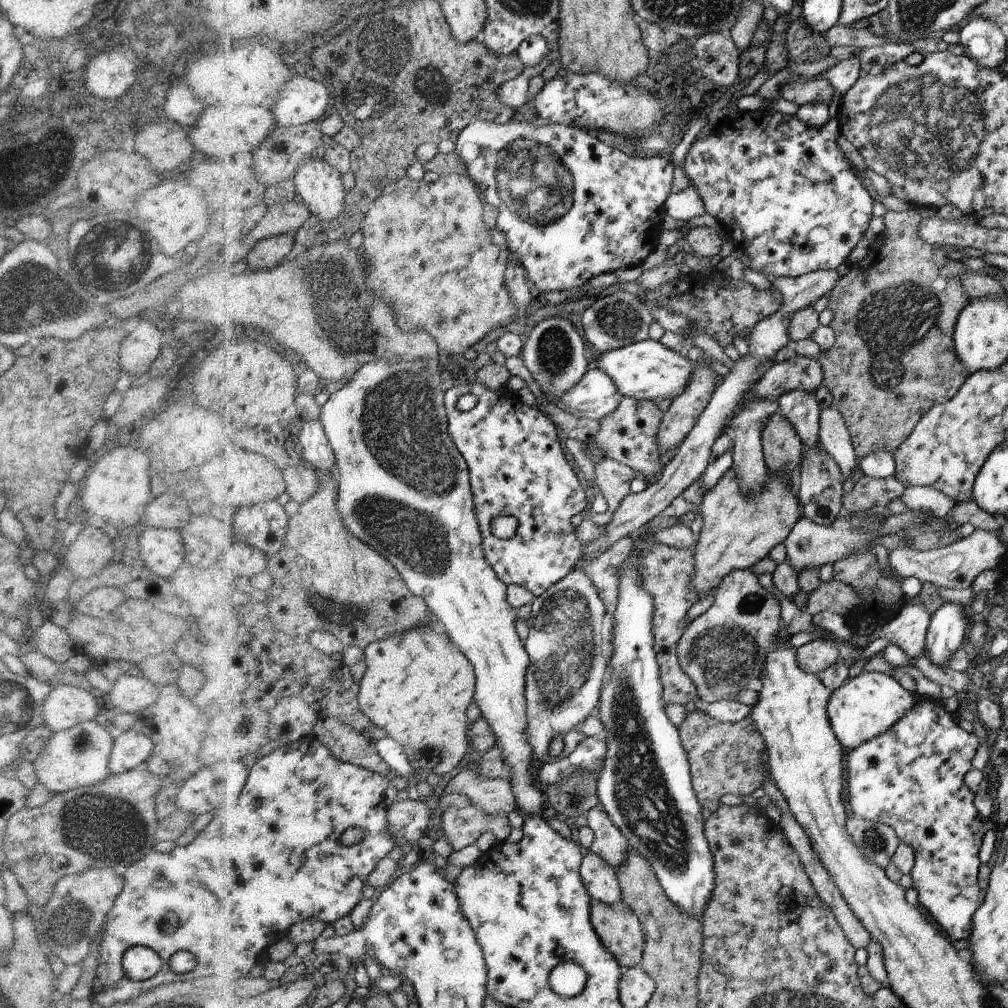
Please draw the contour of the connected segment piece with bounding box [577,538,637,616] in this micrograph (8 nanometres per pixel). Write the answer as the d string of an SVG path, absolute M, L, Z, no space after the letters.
M632 538L620 539L612 548L609 548L604 555L601 554L594 561L582 562L577 565L594 580L602 600L609 608L608 616L611 616L618 600L617 572L624 560L629 559L631 550L637 547L637 543Z

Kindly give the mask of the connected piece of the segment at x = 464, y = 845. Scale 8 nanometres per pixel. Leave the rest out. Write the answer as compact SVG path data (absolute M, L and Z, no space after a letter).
M469 804L464 808L450 807L443 813L442 833L454 851L473 849L484 832L493 832L498 844L506 842L511 827L507 813L485 815L479 808Z

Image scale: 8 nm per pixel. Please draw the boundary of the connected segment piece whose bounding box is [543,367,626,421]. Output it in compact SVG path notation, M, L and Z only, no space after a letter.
M592 367L576 387L556 399L547 393L548 401L576 418L600 421L611 415L626 398L604 369Z

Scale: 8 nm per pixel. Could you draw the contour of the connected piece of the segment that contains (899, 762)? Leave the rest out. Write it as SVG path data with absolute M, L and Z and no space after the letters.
M918 697L917 706L894 728L854 749L848 758L848 792L854 817L890 825L901 842L913 848L915 863L909 873L913 888L918 891L920 906L926 908L927 914L952 940L968 940L973 932L973 916L985 900L984 890L978 886L978 848L986 828L984 818L976 812L974 794L962 778L972 768L979 741L976 735L964 732L952 722L940 701Z

